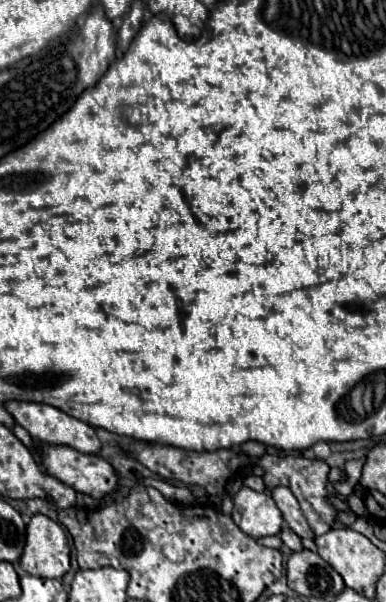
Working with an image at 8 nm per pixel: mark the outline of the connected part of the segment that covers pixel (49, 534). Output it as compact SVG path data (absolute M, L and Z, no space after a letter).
M33 515L27 525L27 545L19 565L29 575L61 579L69 571L69 541L65 529L47 515Z

